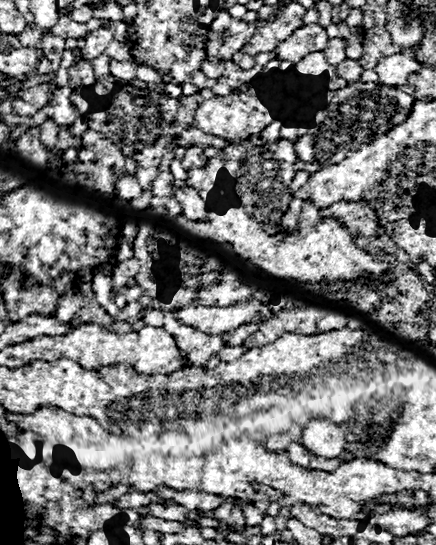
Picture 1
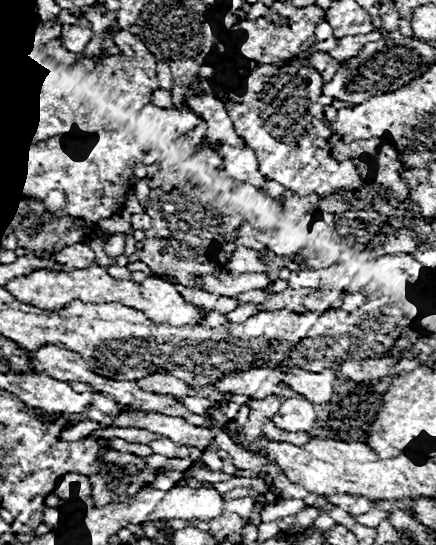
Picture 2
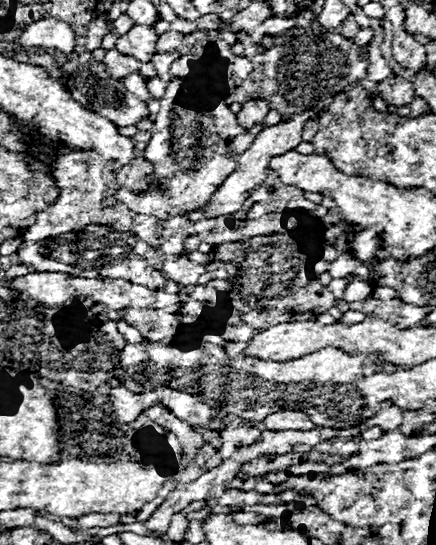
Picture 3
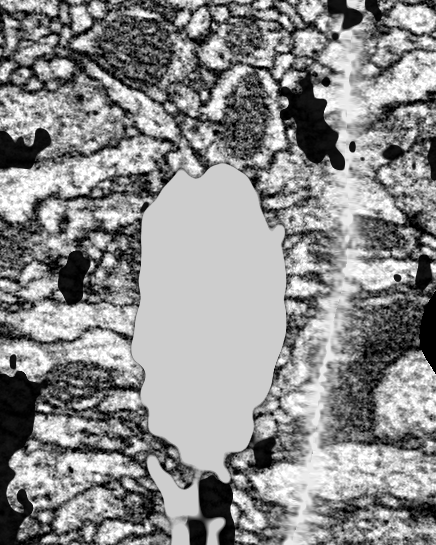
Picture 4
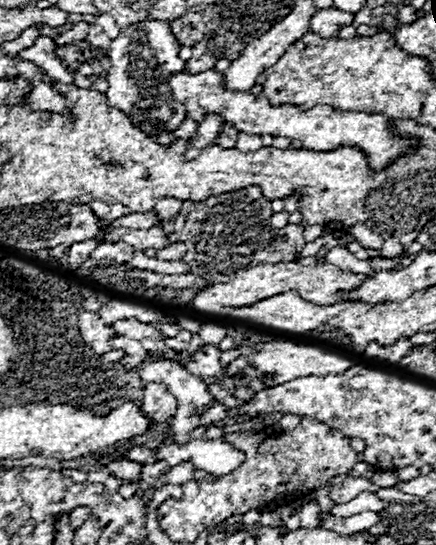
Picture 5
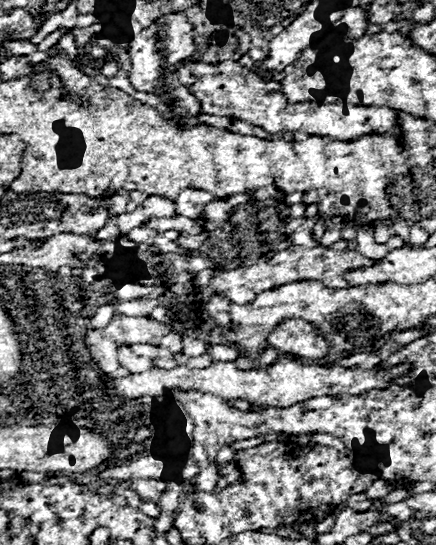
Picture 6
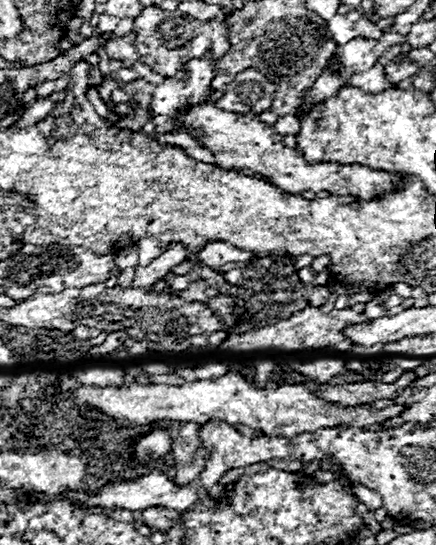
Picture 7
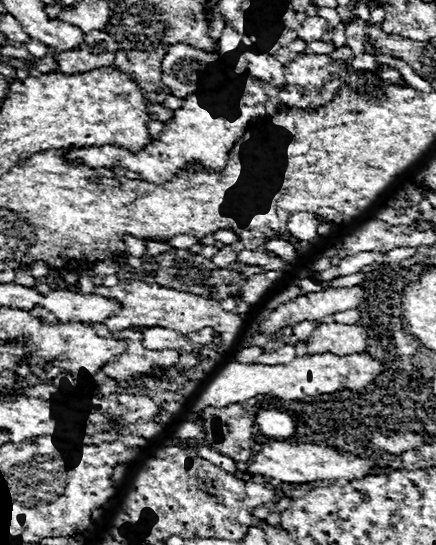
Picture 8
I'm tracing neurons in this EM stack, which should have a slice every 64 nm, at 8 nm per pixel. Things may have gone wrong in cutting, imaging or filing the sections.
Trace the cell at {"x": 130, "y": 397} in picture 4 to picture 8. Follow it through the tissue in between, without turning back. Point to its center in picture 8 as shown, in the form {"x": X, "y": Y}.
{"x": 137, "y": 360}

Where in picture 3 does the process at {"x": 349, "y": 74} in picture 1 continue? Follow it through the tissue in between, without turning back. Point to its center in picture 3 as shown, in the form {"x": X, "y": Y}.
{"x": 97, "y": 29}

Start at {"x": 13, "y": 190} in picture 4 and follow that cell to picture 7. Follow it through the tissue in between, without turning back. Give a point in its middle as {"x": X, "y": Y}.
{"x": 238, "y": 141}

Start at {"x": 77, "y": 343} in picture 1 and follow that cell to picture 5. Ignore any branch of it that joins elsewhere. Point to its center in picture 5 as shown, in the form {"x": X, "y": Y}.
{"x": 317, "y": 284}

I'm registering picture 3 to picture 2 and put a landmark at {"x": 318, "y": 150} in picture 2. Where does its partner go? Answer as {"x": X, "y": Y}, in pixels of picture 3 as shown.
{"x": 151, "y": 177}

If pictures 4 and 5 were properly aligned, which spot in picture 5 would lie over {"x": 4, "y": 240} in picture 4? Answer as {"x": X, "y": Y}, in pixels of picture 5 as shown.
{"x": 389, "y": 195}

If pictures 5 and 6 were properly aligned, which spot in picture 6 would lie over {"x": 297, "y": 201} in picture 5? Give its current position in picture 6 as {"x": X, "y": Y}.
{"x": 320, "y": 189}

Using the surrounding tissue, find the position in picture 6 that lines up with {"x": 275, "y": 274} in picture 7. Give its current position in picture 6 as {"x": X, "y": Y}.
{"x": 258, "y": 216}

